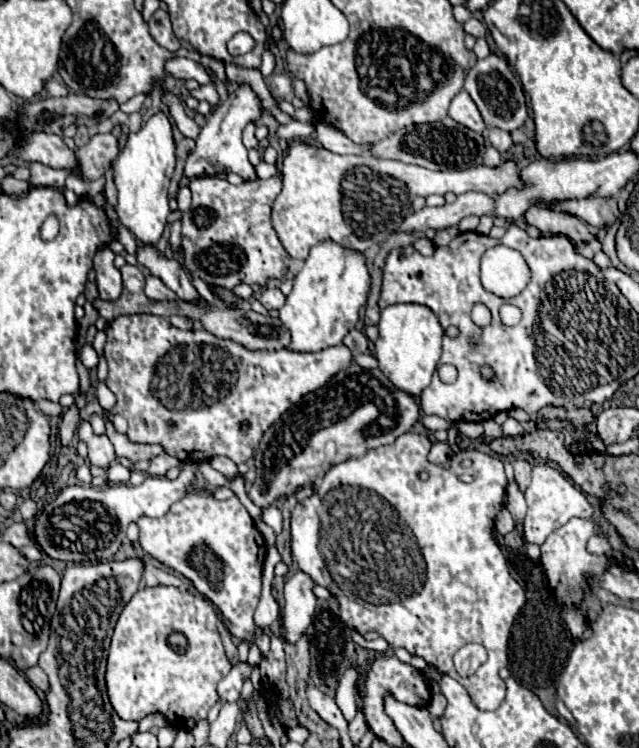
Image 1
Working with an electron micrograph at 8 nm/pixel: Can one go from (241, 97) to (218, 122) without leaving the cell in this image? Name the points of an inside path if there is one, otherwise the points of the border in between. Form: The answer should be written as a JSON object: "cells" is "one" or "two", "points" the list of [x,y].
{"cells":"one","points":[[236,103],[226,105]]}

